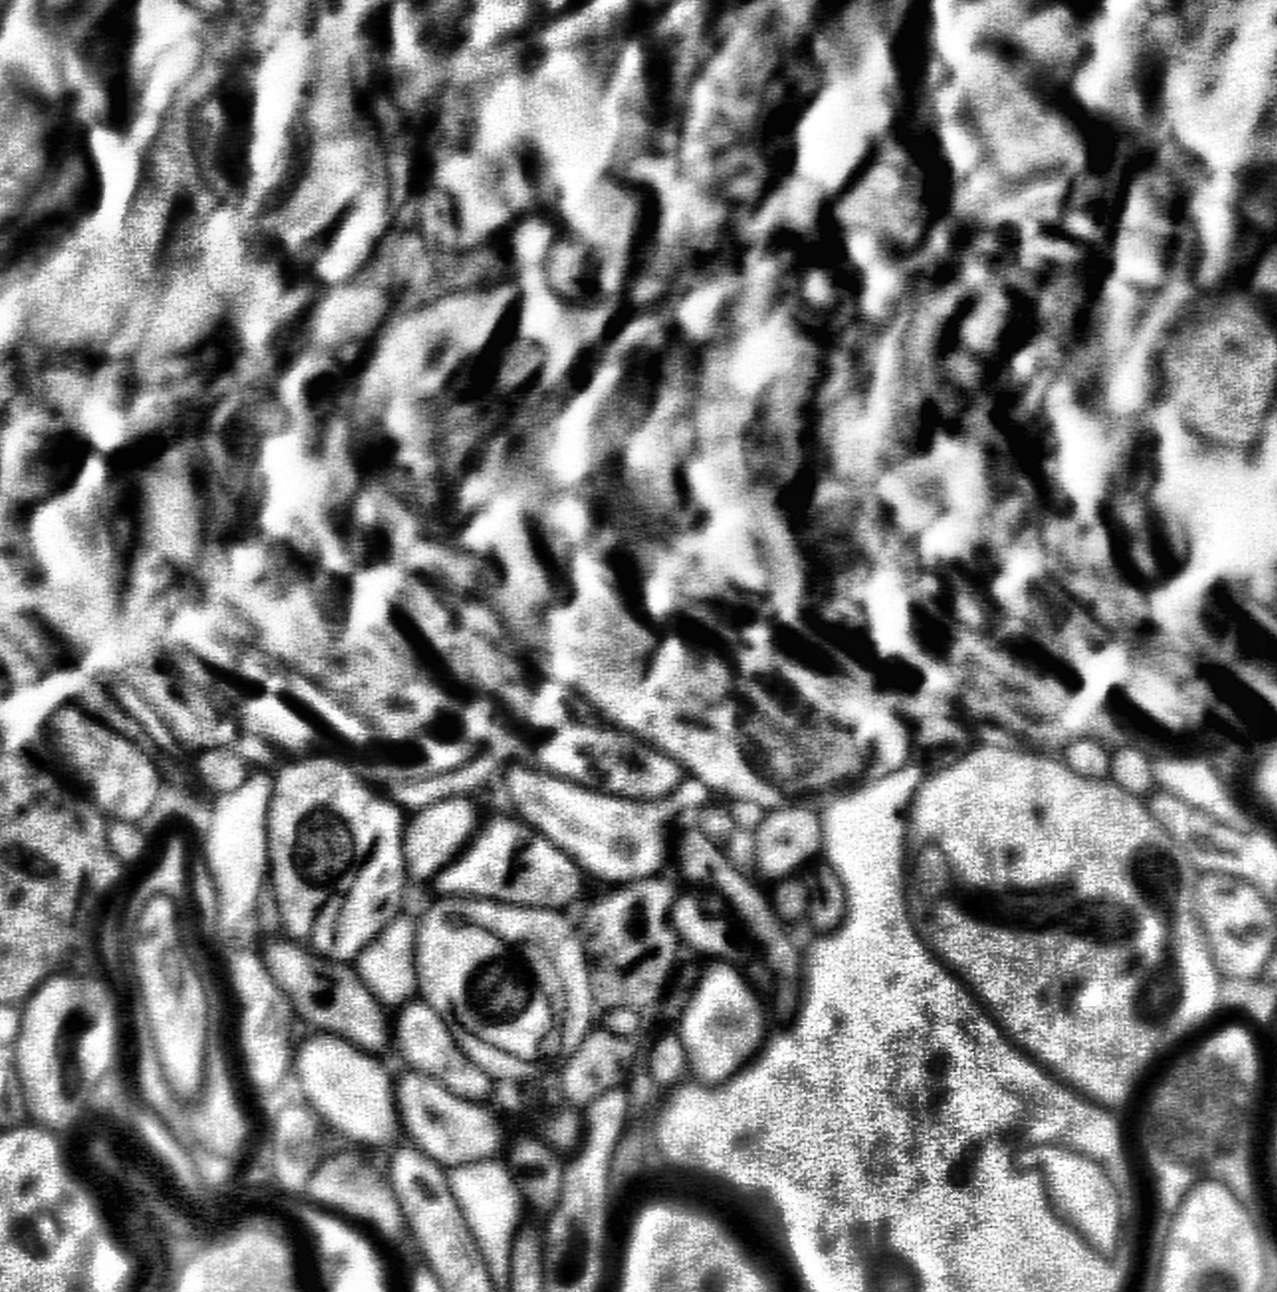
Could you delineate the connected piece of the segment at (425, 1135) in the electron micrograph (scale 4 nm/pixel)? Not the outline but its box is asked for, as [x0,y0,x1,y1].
[398,1074,484,1165]

